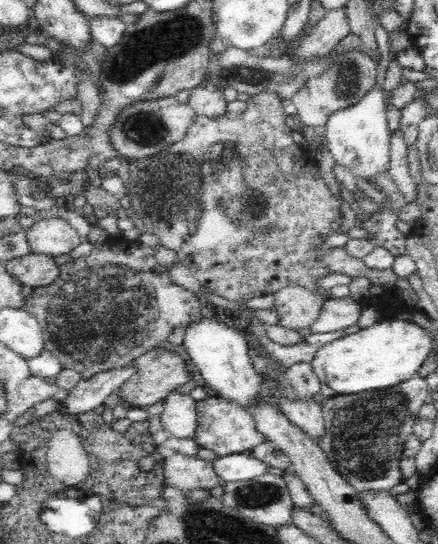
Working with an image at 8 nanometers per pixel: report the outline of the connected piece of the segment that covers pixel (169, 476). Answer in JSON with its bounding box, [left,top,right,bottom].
[163,451,219,491]

